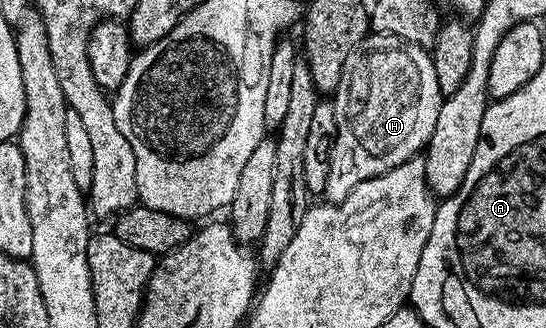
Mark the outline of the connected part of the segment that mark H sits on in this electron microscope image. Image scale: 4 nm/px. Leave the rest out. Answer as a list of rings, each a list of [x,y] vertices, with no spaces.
[[[388,33],[366,35],[347,57],[343,77],[335,92],[333,108],[337,114],[337,140],[331,157],[331,173],[327,173],[324,198],[330,203],[342,203],[355,185],[420,156],[429,145],[431,133],[435,133],[435,120],[439,117],[442,98],[439,81],[435,81],[433,57],[426,48]]]

